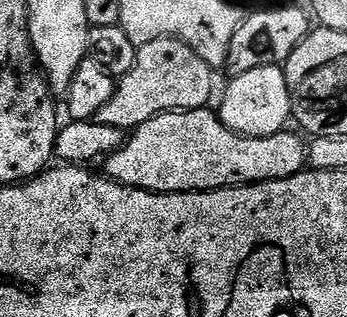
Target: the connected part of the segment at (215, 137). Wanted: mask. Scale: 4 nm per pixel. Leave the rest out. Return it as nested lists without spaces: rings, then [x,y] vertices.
[[[212,108],[204,109],[185,109],[181,113],[161,113],[155,119],[147,119],[138,129],[132,130],[126,136],[125,143],[118,147],[110,157],[104,158],[103,168],[104,176],[110,177],[112,181],[117,181],[127,187],[136,189],[146,189],[152,193],[209,193],[212,189],[231,189],[239,185],[260,185],[262,181],[278,181],[293,177],[296,173],[302,172],[307,165],[307,145],[303,140],[300,141],[295,134],[290,131],[282,131],[271,135],[270,137],[244,137],[230,129],[221,122],[220,116],[216,112],[212,113]]]

